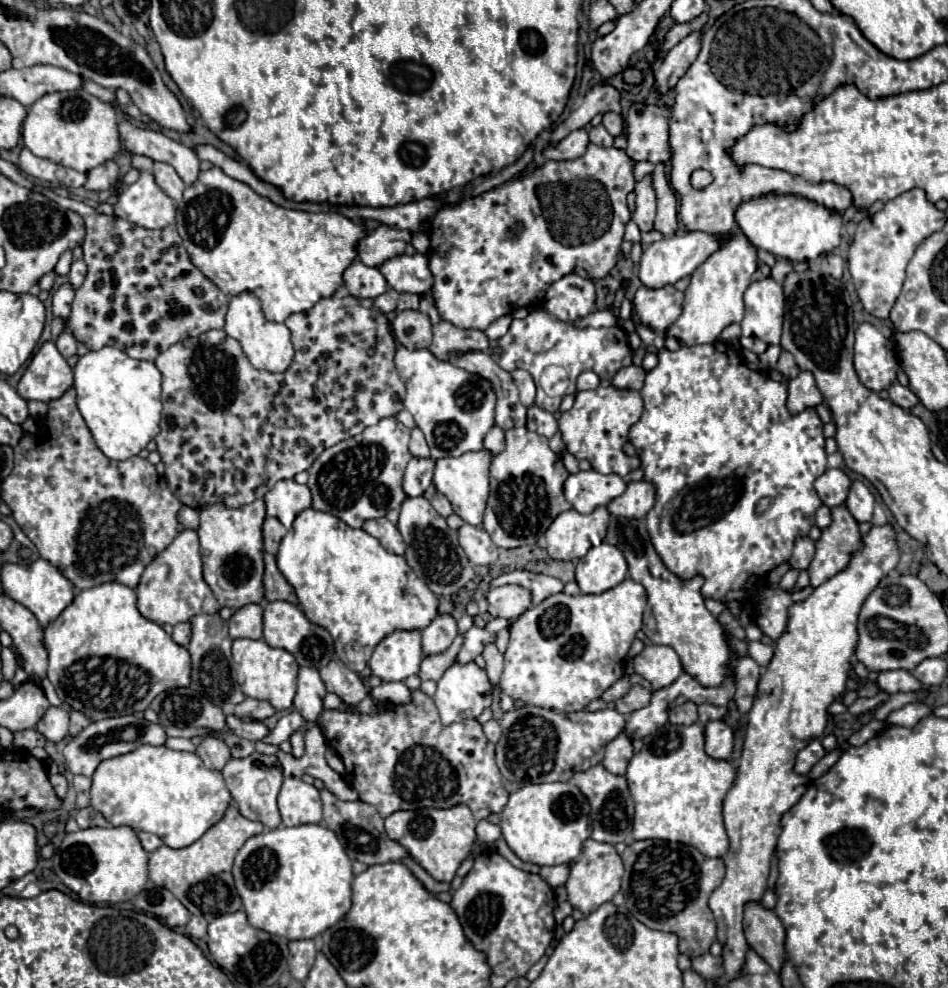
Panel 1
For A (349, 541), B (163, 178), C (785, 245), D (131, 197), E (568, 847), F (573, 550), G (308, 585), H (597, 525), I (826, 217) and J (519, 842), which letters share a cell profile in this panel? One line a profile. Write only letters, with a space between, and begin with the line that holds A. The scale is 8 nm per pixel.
A G
B
C I
D
E J
F H

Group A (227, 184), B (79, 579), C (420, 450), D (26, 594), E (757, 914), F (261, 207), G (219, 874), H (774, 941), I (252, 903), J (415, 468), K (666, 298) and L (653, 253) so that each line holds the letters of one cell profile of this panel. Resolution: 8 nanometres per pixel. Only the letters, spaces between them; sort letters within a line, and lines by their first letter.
A F
B
C
D
E H
G
I
J
K
L

